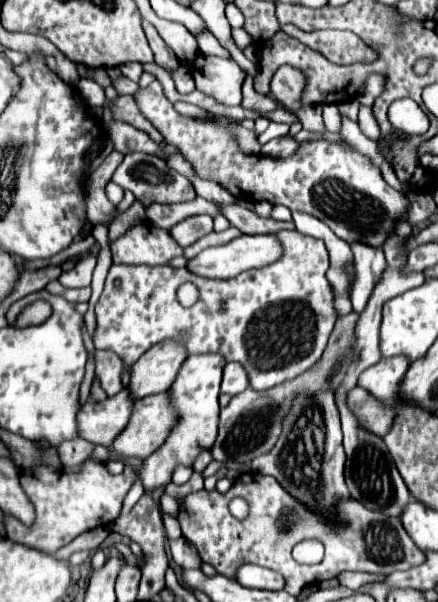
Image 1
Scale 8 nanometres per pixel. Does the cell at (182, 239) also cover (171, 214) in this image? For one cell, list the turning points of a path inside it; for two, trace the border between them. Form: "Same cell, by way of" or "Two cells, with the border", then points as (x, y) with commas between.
Two cells, with the border (170, 230), (179, 221), (196, 214), (207, 214), (214, 218)

